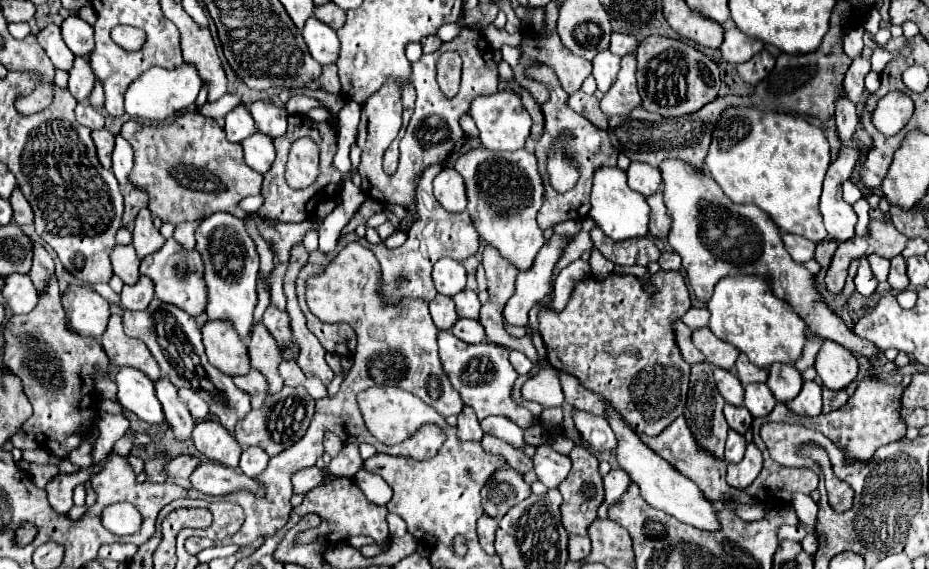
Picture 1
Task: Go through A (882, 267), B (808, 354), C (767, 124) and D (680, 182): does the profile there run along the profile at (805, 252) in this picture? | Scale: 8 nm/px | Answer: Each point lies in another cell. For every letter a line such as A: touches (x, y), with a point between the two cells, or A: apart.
A: apart
B: apart
C: touches (800, 235)
D: touches (788, 251)

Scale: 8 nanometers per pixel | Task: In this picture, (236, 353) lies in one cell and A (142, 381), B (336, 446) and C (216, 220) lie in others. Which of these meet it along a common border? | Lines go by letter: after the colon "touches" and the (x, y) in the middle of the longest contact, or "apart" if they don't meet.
A: apart
B: apart
C: touches (232, 325)

